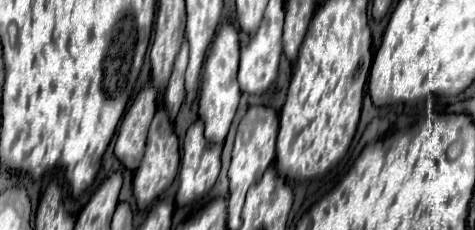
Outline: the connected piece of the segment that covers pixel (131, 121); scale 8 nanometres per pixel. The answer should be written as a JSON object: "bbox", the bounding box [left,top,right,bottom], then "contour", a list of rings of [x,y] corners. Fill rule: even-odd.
{"bbox":[114,85,156,171],"contour":[[[146,85],[130,103],[116,135],[114,153],[122,165],[130,171],[136,171],[146,147],[146,133],[156,113],[156,89]]]}

